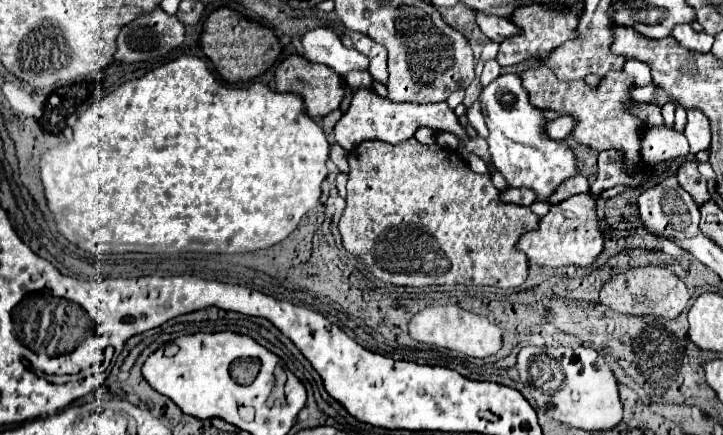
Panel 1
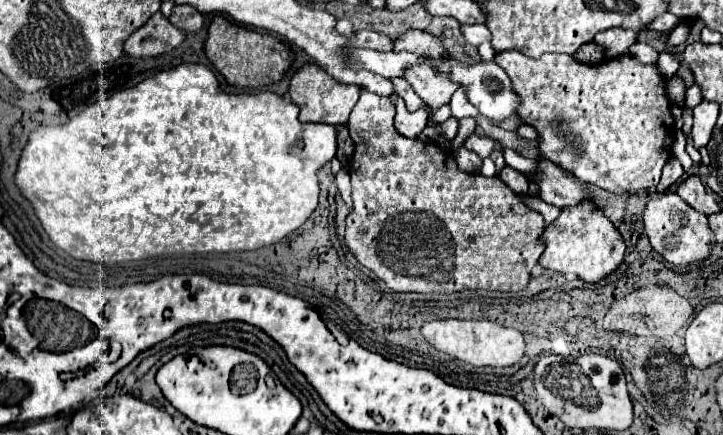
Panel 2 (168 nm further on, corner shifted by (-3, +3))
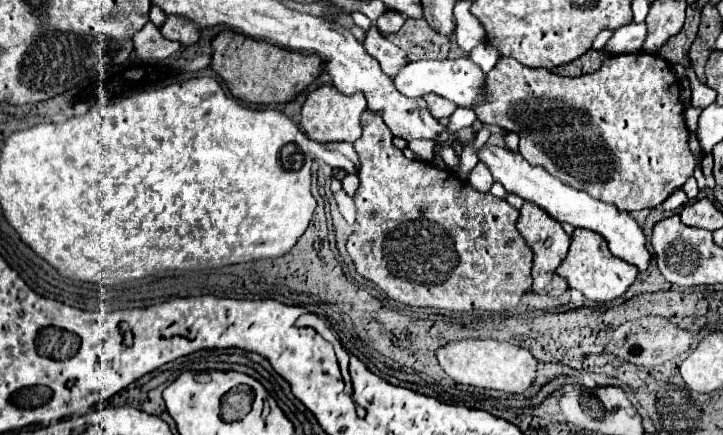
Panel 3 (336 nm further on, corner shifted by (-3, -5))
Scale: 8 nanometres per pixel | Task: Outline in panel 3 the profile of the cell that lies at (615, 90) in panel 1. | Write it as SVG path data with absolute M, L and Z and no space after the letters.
M637 52L615 58L611 56L599 70L577 78L557 76L545 68L521 66L515 58L499 58L485 78L489 98L475 106L473 112L477 120L519 134L519 152L529 164L547 168L565 184L591 194L595 200L615 204L623 212L657 208L663 204L675 190L683 188L705 156L705 152L695 156L689 148L689 130L683 118L685 106L679 96L679 78L675 84L673 66L657 54Z

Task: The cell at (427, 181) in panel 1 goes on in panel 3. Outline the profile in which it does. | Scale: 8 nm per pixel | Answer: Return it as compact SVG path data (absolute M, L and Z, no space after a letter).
M365 110L361 126L363 134L355 142L355 150L361 158L361 186L355 194L357 224L347 242L347 252L353 258L357 272L377 284L389 298L407 306L451 312L503 312L517 306L521 296L531 290L533 262L533 252L515 228L519 212L491 192L477 192L453 170L439 170L427 162L407 160L403 152L393 146L391 130L387 130L377 114Z

